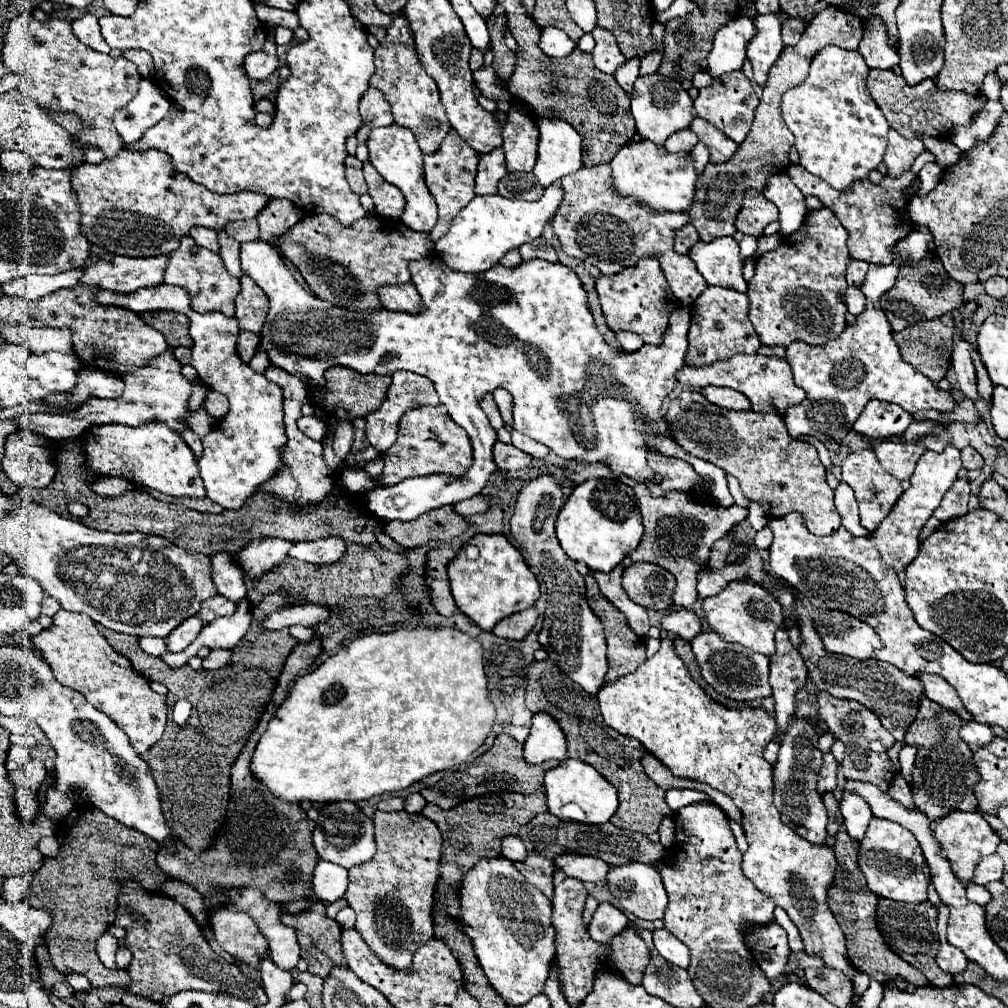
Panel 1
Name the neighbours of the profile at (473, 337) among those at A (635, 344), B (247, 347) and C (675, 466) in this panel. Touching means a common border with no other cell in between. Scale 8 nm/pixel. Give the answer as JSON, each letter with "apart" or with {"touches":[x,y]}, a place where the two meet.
{"A":{"touches":[634,351]},"B":{"touches":[258,340]},"C":{"touches":[673,457]}}

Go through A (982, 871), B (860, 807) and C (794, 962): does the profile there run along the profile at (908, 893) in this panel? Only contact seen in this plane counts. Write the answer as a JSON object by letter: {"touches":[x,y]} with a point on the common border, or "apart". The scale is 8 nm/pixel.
{"A":"apart","B":{"touches":[866,829]},"C":"apart"}

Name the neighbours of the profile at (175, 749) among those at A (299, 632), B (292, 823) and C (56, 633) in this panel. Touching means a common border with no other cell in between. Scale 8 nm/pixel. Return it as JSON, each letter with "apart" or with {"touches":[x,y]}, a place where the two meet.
{"A":{"touches":[292,636]},"B":{"touches":[229,784]},"C":{"touches":[122,654]}}

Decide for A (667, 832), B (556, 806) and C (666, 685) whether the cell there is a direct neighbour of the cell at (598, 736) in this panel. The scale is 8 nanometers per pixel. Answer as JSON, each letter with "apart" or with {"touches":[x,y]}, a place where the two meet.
{"A":{"touches":[663,820]},"B":{"touches":[605,779]},"C":{"touches":[615,729]}}

